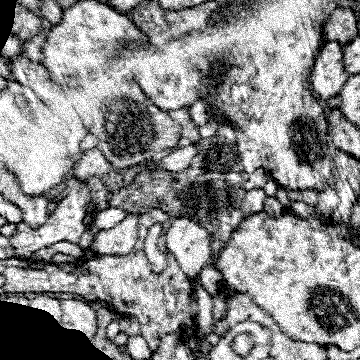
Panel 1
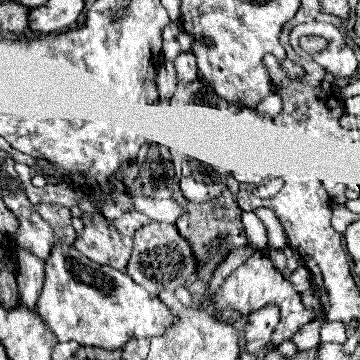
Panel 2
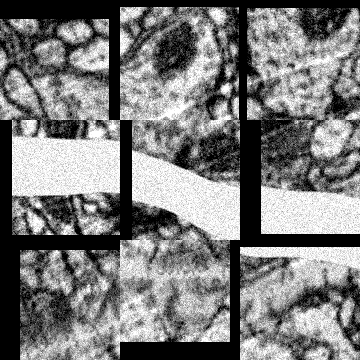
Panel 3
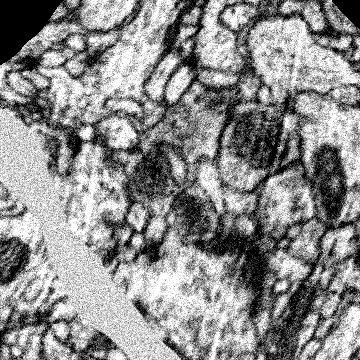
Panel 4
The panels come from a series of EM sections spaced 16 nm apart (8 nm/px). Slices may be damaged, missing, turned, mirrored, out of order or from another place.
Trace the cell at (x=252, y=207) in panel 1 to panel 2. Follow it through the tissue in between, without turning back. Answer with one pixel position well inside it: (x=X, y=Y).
(x=186, y=67)

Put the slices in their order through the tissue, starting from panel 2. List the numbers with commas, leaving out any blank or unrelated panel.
2, 4, 3, 1

